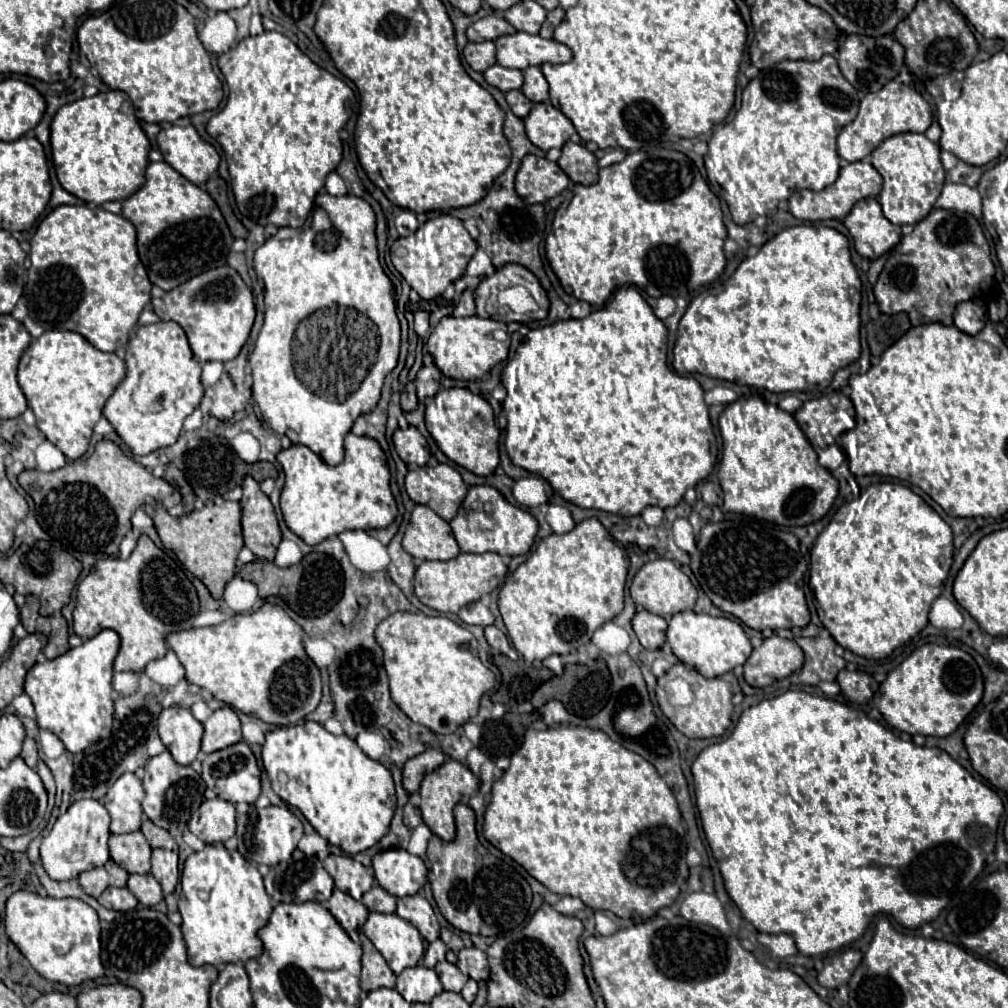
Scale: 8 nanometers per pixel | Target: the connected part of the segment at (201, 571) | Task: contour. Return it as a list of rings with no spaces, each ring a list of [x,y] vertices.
[[[207,501],[202,510],[194,510],[192,514],[184,514],[180,518],[172,518],[158,502],[146,504],[144,510],[154,520],[162,544],[178,556],[184,568],[188,568],[196,578],[204,582],[212,598],[220,600],[226,582],[234,576],[236,558],[244,544],[240,528],[240,504],[224,502],[217,505],[213,501]]]

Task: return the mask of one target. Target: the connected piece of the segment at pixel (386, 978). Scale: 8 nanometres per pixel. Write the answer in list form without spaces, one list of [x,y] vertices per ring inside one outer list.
[[[362,934],[360,936],[362,948],[364,948],[364,956],[362,956],[362,978],[360,978],[360,986],[364,992],[376,990],[376,988],[394,988],[396,984],[396,976],[394,972],[388,968],[386,960],[382,958],[382,954],[374,948],[374,944]]]

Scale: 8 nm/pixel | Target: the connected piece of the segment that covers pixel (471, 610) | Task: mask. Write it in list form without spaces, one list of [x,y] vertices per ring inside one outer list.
[[[482,602],[466,604],[464,608],[460,608],[458,618],[460,618],[462,622],[466,622],[466,624],[474,624],[474,626],[482,626],[482,628],[494,624],[492,612],[490,612]]]

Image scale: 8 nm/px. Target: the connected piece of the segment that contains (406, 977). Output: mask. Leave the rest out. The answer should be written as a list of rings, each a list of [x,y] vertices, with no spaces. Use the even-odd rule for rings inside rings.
[[[422,964],[406,968],[400,976],[398,976],[398,984],[396,990],[402,994],[402,998],[410,1004],[422,1002],[422,1004],[430,1004],[434,996],[438,996],[444,988],[442,982],[438,980],[436,972],[430,968],[424,968]]]

